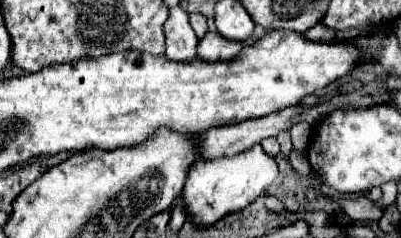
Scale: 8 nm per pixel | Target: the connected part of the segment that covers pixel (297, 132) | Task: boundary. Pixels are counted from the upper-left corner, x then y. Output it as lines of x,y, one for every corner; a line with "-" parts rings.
295,123
291,129
289,129
291,142
293,149
297,151
305,151
309,141
311,141
311,135
313,135
313,127
309,123

